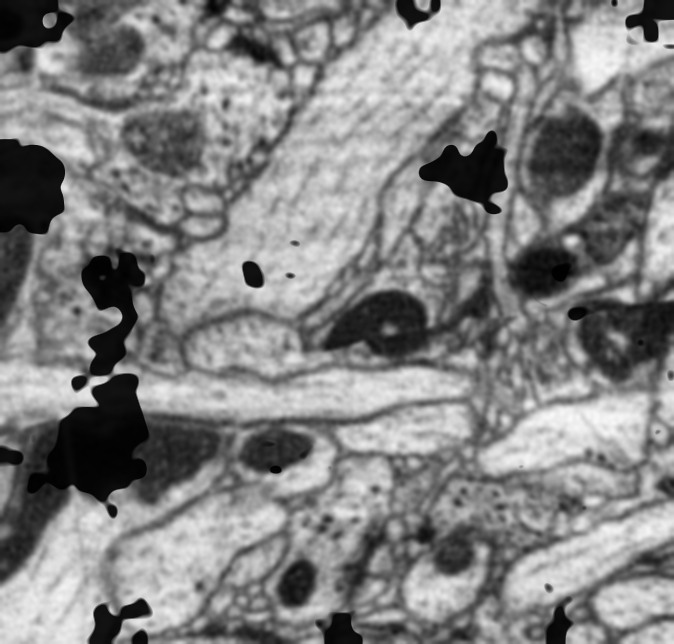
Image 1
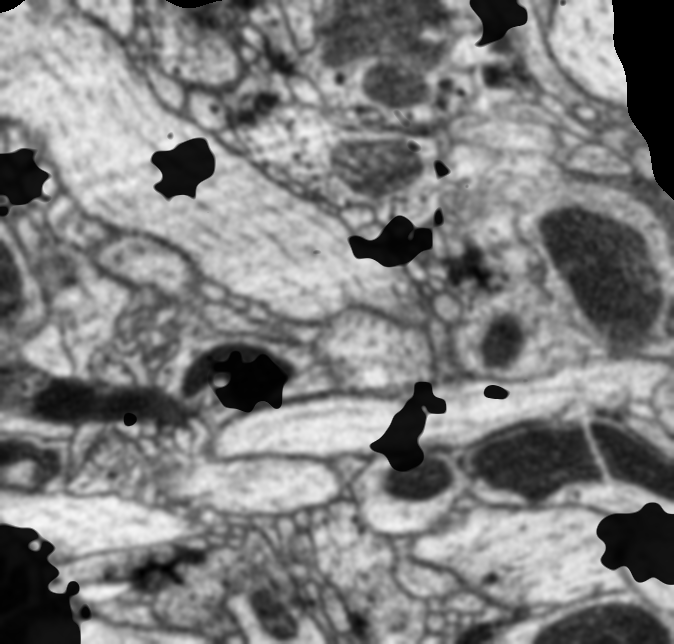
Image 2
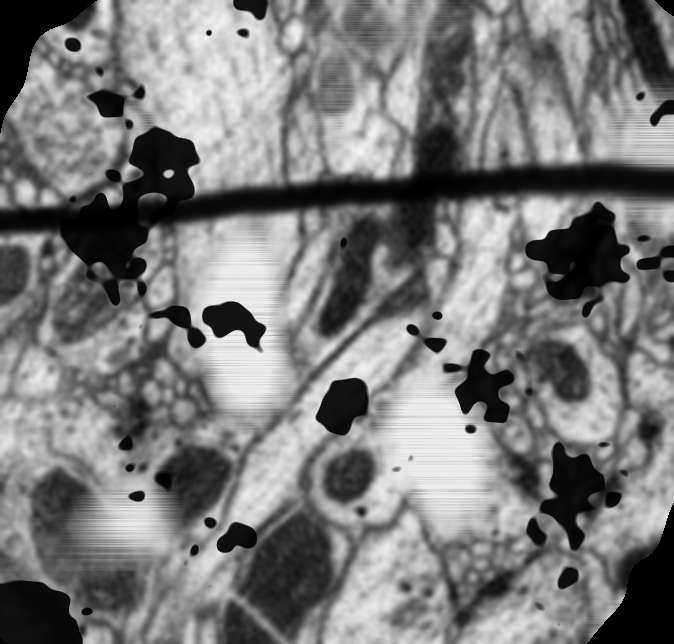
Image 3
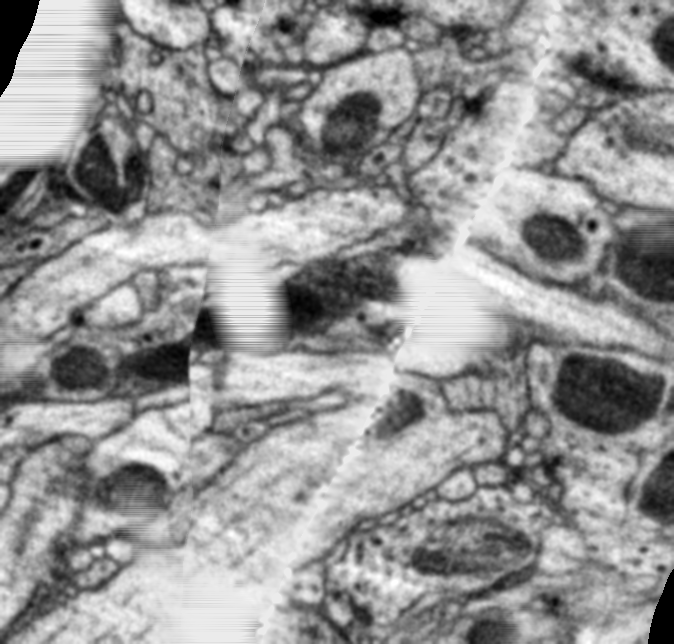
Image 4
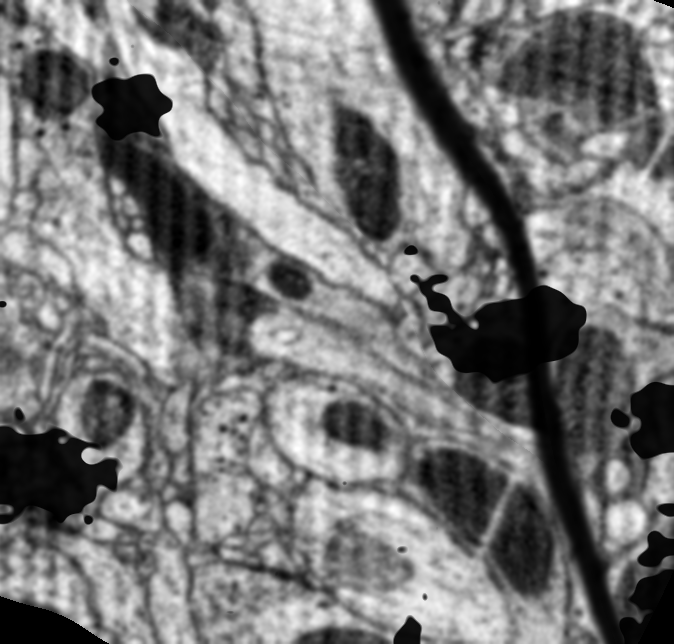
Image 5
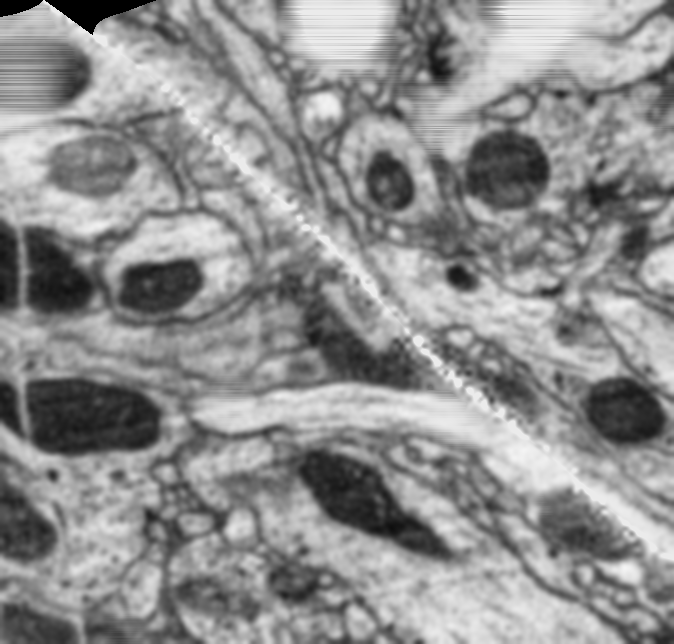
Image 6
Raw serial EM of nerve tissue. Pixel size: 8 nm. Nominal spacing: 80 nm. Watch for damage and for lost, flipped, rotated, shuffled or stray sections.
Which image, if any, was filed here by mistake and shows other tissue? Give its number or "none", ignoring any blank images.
none

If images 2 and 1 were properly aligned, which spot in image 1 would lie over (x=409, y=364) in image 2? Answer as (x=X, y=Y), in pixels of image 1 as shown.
(x=206, y=350)

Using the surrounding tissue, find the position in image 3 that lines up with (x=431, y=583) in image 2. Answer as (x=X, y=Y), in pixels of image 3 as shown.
(x=450, y=535)

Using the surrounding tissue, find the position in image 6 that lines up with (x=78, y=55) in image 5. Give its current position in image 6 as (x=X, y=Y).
(x=624, y=449)

